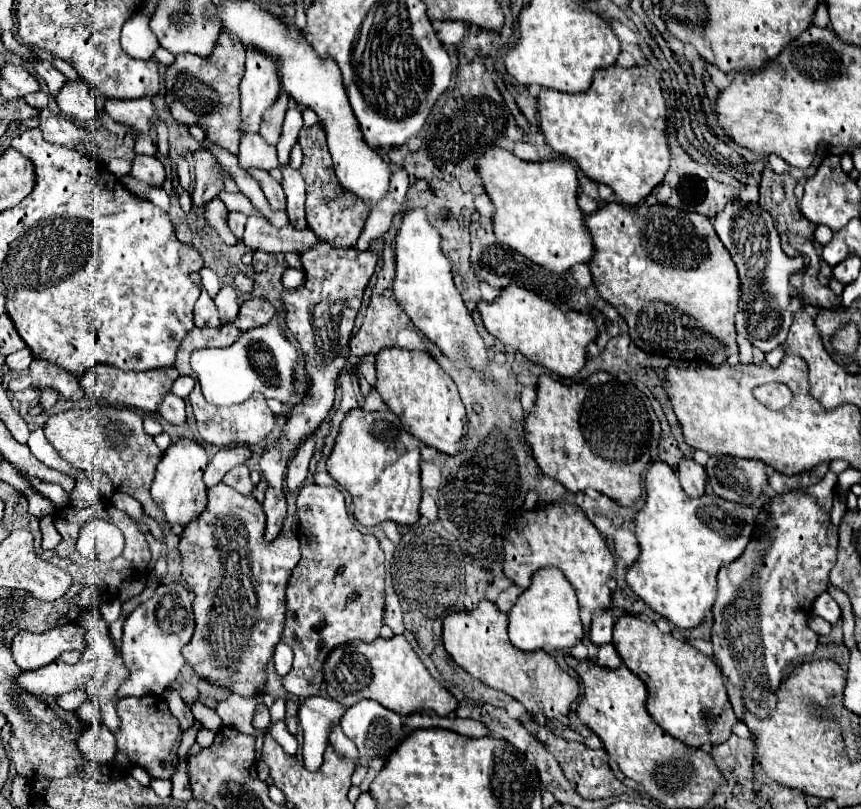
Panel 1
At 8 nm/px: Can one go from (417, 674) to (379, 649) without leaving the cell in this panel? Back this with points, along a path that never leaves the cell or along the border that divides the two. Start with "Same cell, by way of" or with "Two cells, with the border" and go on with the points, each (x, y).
Same cell, by way of (410, 673)

